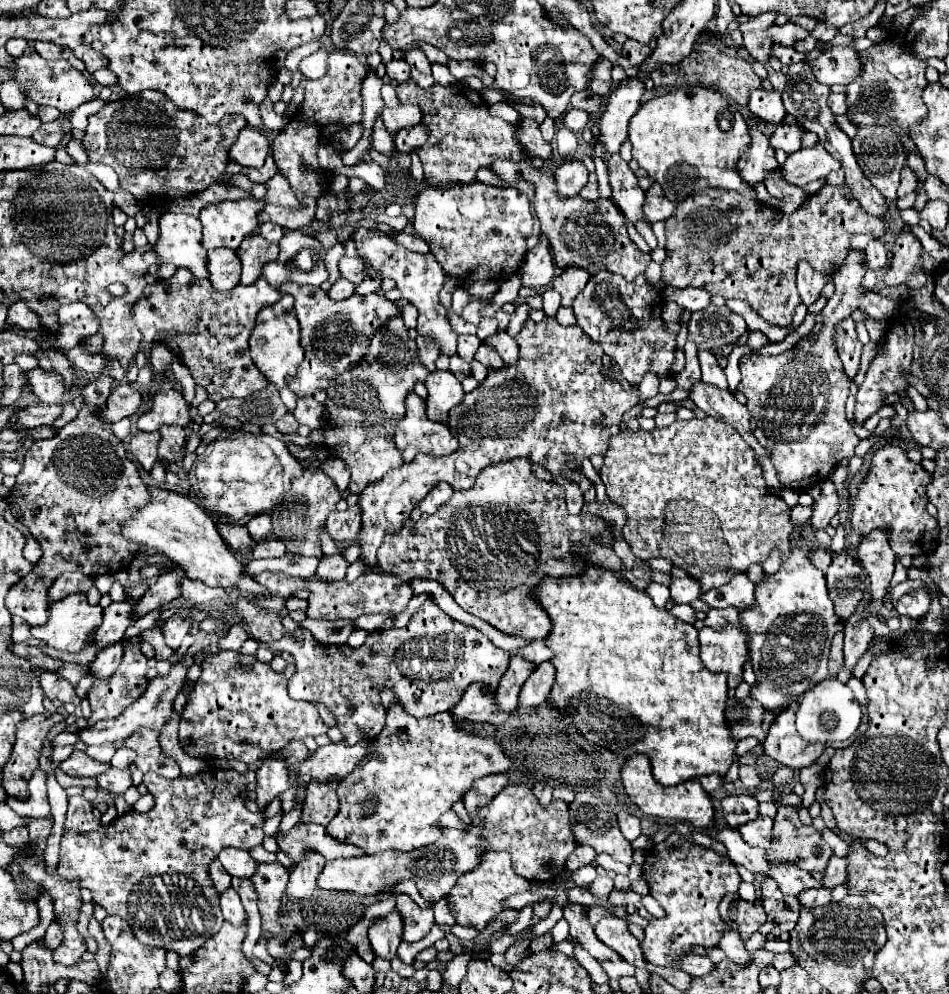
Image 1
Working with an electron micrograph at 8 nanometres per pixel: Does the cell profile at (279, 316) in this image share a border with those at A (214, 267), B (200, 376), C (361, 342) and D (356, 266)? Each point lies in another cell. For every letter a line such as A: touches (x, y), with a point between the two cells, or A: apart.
A: apart
B: touches (249, 339)
C: touches (300, 335)
D: apart

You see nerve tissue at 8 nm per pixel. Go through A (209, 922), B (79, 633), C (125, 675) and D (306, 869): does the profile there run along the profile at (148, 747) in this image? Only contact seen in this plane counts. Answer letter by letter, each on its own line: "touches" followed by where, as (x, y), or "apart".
A: touches (162, 775)
B: apart
C: apart
D: apart

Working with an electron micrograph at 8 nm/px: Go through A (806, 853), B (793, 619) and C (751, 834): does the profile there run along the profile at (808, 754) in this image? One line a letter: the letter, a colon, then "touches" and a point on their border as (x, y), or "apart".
A: apart
B: touches (786, 707)
C: apart

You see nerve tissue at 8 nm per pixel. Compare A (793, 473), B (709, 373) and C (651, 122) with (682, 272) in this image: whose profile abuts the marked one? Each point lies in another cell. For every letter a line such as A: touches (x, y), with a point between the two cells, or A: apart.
A: touches (841, 264)
B: apart
C: touches (730, 189)

